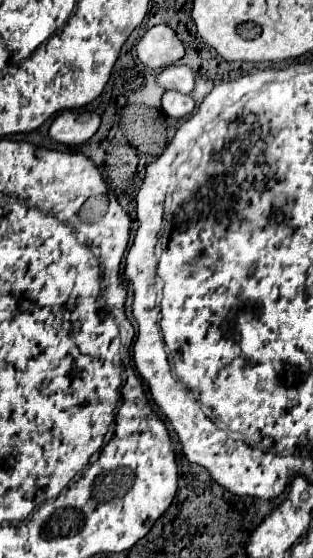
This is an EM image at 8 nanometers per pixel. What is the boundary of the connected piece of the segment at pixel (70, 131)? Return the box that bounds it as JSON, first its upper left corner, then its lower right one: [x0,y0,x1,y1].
[49,111,101,145]

